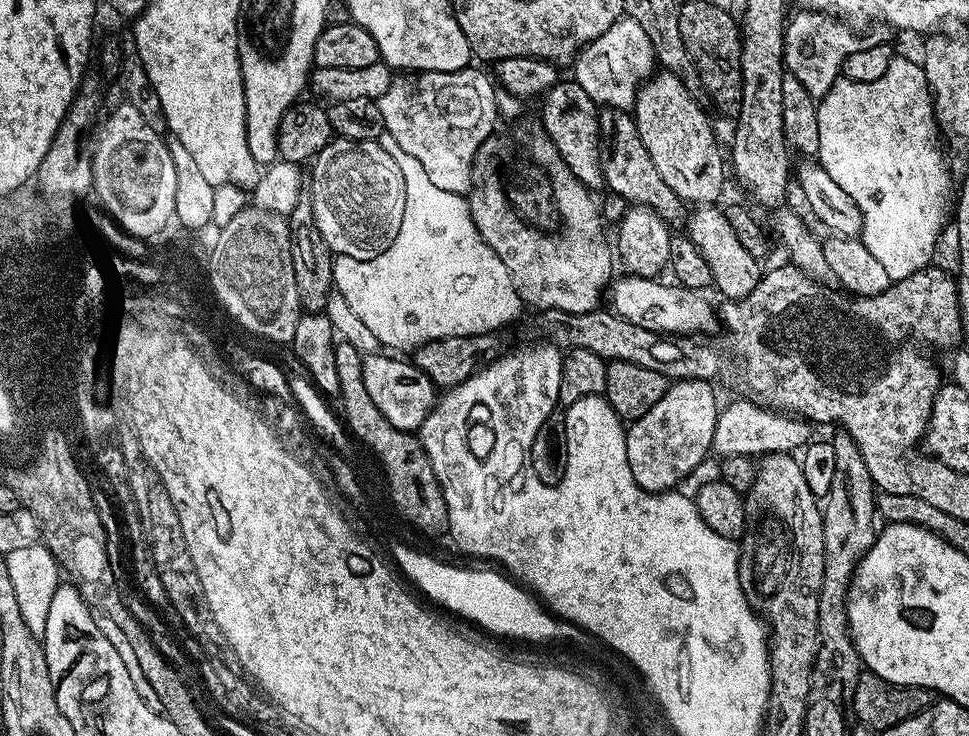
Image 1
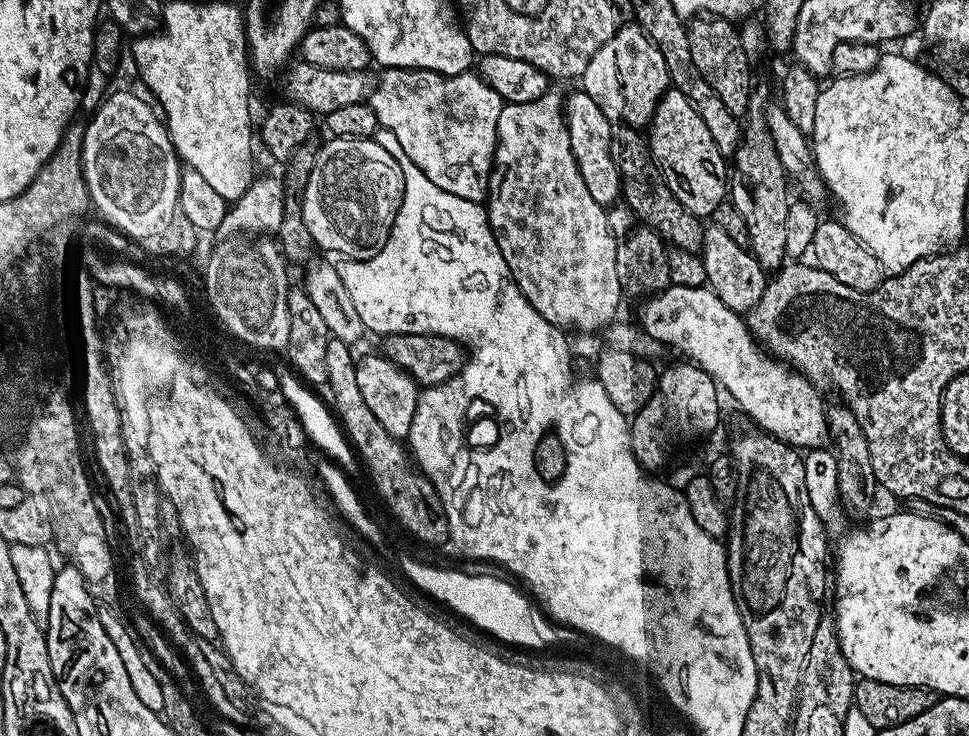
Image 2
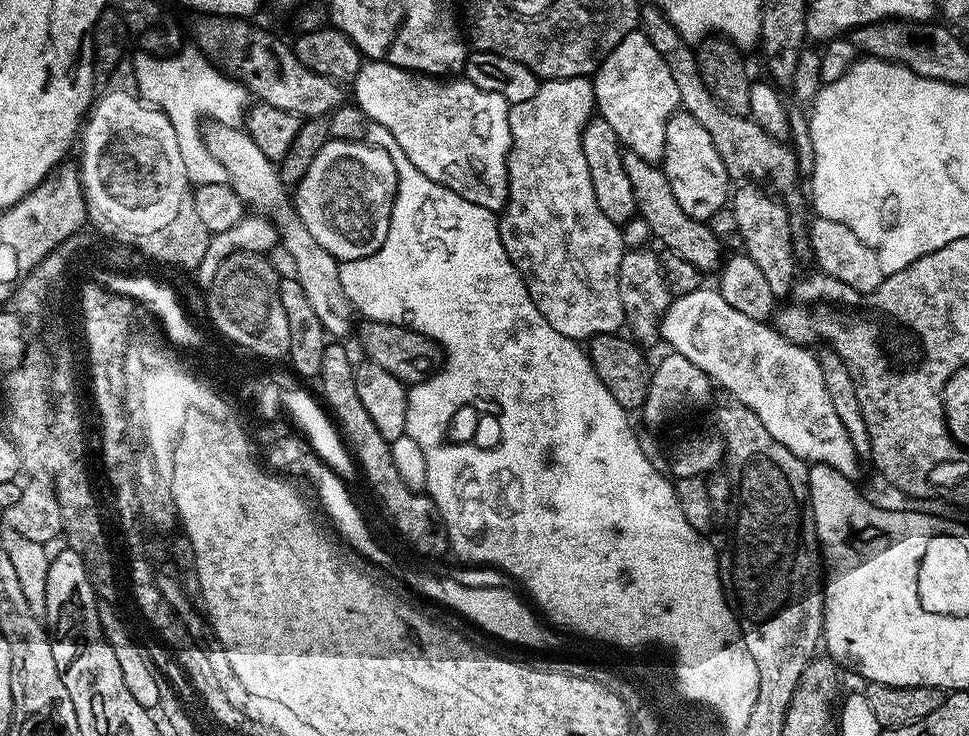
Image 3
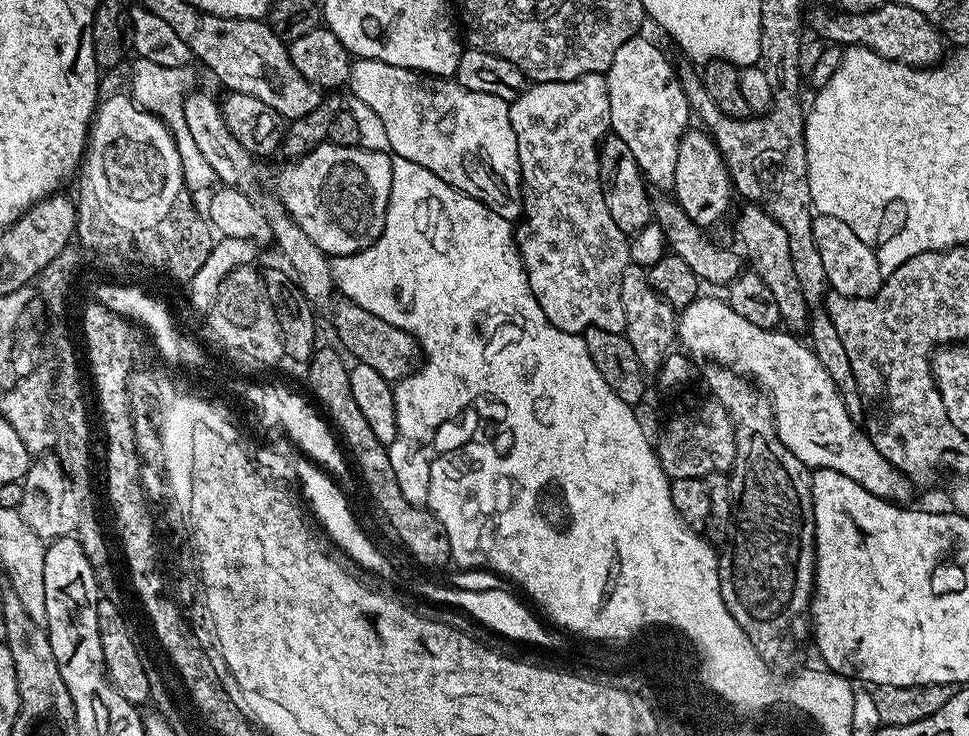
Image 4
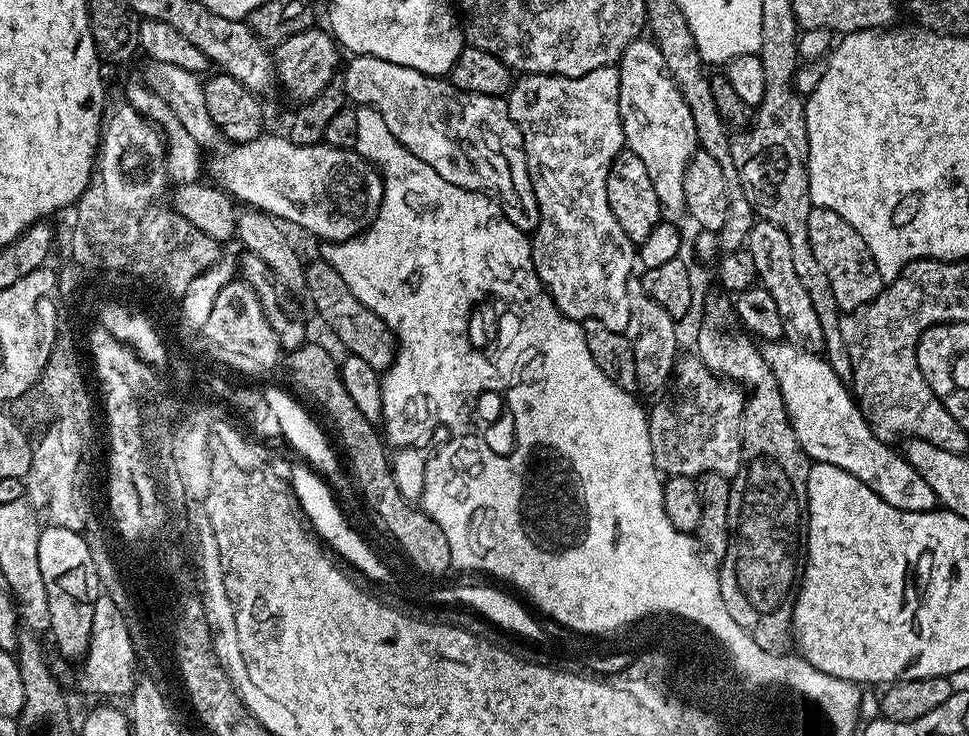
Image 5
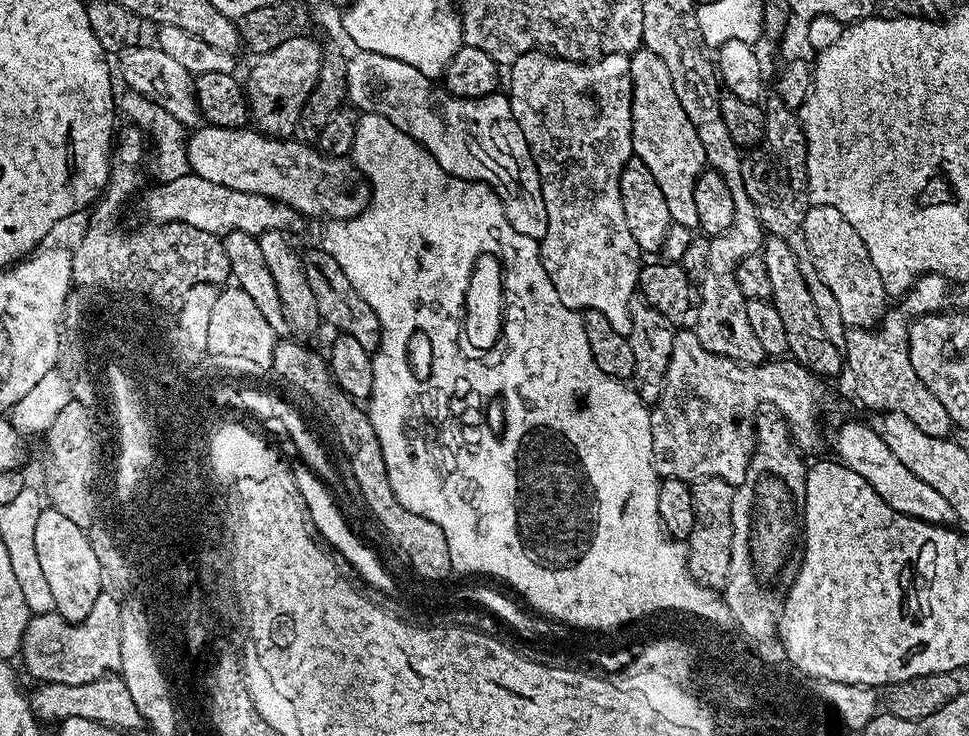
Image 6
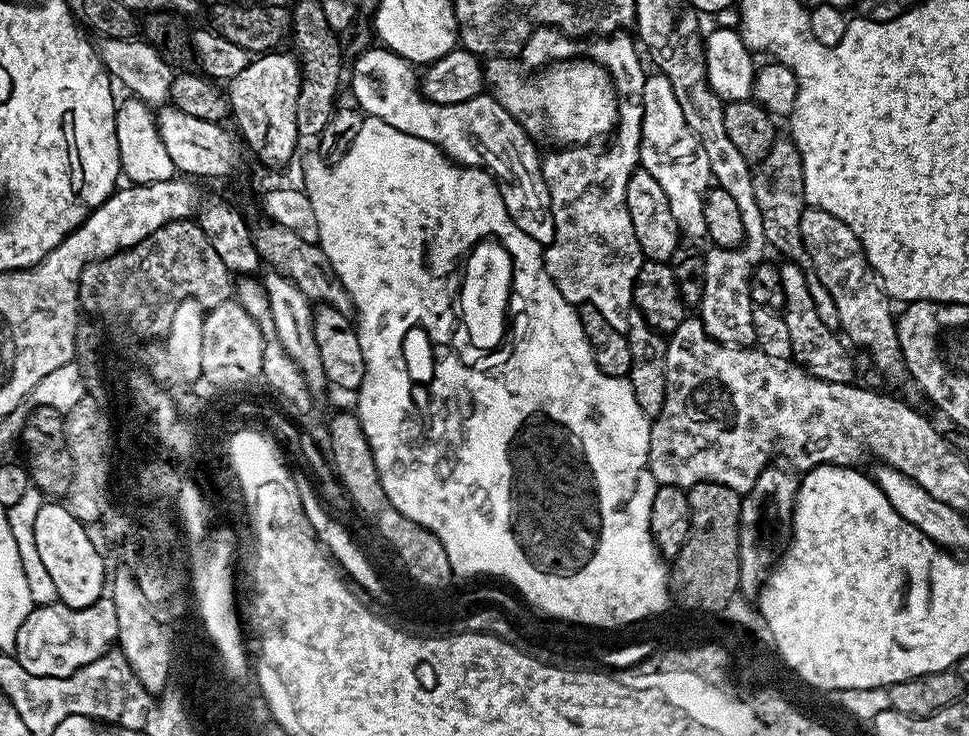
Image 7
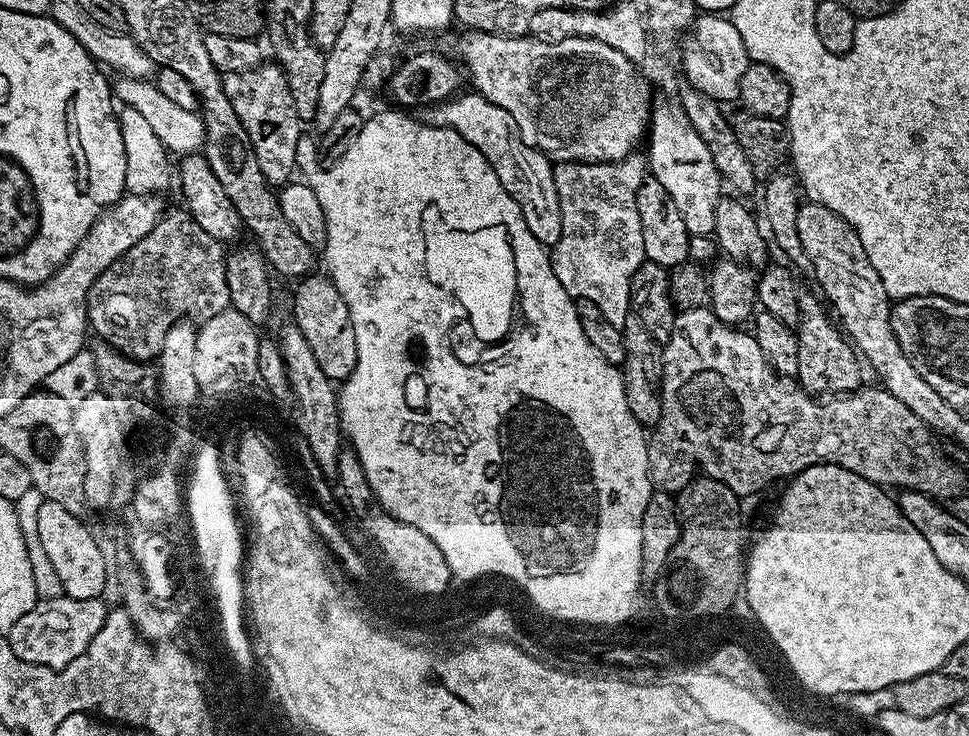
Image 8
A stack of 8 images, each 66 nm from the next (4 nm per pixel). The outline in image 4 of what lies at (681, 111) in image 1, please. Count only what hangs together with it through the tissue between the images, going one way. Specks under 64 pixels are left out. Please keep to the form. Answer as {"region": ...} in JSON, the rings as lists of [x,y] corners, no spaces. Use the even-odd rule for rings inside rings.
{"region":[[[689,130],[685,132],[678,146],[678,162],[674,166],[674,182],[671,191],[674,199],[686,210],[691,220],[707,230],[712,225],[723,221],[732,204],[734,189],[728,167],[724,165],[724,156],[718,150],[707,131]]]}

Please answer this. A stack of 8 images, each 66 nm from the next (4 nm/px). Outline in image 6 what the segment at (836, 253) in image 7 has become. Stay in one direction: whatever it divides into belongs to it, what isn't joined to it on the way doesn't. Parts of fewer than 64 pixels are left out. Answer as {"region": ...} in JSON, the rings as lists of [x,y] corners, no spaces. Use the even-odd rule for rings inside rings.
{"region":[[[812,204],[804,219],[804,233],[806,246],[810,246],[810,258],[814,258],[814,266],[818,269],[818,278],[822,278],[833,292],[845,329],[876,327],[890,297],[882,286],[882,278],[878,278],[878,270],[874,270],[874,262],[870,262],[866,242],[858,238],[854,226],[850,226],[834,206]]]}

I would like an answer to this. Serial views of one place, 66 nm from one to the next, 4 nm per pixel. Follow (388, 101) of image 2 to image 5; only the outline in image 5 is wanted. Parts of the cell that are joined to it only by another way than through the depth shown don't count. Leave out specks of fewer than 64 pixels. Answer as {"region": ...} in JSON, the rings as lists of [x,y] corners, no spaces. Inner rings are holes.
{"region":[[[353,55],[351,59],[348,69],[347,64],[343,69],[342,79],[348,100],[353,105],[373,108],[378,114],[382,114],[382,122],[390,126],[390,134],[394,134],[394,138],[398,138],[398,142],[402,142],[402,146],[406,146],[410,154],[422,158],[426,166],[438,170],[438,174],[442,174],[446,182],[454,182],[454,186],[464,186],[471,192],[491,193],[506,218],[514,222],[514,226],[518,226],[526,234],[536,231],[540,221],[538,202],[534,198],[534,186],[530,182],[522,134],[510,118],[505,97],[463,92],[452,85],[451,79],[427,76],[410,66],[398,66],[382,58]]]}

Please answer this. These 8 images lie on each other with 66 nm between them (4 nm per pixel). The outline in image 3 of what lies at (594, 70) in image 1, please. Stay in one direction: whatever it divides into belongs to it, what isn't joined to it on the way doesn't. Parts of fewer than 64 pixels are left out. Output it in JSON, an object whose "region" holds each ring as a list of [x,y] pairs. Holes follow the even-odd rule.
{"region":[[[637,30],[626,34],[626,38],[600,60],[591,81],[596,95],[595,111],[599,119],[614,126],[621,145],[644,160],[663,161],[666,122],[680,108],[680,99],[670,66],[662,62],[662,54],[654,50],[654,42],[650,42],[647,32]]]}

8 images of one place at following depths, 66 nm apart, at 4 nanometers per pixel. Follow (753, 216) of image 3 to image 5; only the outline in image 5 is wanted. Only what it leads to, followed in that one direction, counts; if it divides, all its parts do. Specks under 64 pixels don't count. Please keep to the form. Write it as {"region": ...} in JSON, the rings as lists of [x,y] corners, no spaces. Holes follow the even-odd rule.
{"region":[[[757,219],[748,235],[746,251],[754,258],[757,281],[763,288],[770,290],[774,303],[778,306],[780,317],[782,317],[784,340],[803,352],[823,353],[822,322],[818,322],[818,313],[810,302],[810,294],[806,294],[806,289],[802,287],[802,282],[794,271],[790,238],[786,238],[786,233],[778,230],[774,222]]]}

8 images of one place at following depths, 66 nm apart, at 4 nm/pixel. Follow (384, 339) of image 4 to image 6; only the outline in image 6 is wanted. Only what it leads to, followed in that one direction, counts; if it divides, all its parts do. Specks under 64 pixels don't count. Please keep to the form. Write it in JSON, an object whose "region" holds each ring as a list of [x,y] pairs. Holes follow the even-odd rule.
{"region":[[[320,246],[310,249],[308,253],[304,252],[302,261],[306,283],[314,294],[314,302],[318,302],[321,321],[336,328],[335,331],[354,338],[368,352],[377,351],[380,345],[380,323],[376,312],[370,310],[370,306],[366,306],[366,298],[362,298],[362,294],[350,286],[350,278],[342,274],[342,266],[338,266],[338,262],[334,262],[334,258],[330,258],[330,254],[326,254]]]}

